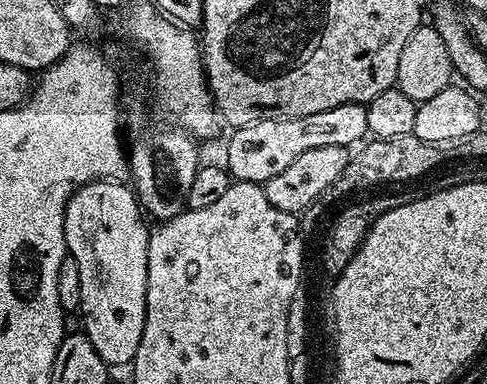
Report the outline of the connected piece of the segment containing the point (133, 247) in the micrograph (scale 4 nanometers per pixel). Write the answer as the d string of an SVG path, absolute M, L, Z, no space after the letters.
M103 179L77 186L64 215L66 252L80 267L81 328L108 367L133 362L144 331L148 287L147 218L133 188L118 183Z

